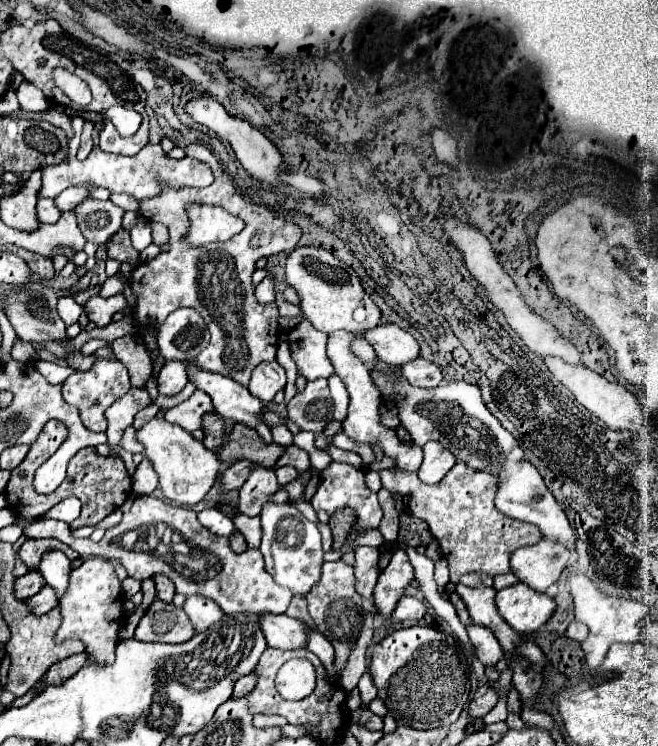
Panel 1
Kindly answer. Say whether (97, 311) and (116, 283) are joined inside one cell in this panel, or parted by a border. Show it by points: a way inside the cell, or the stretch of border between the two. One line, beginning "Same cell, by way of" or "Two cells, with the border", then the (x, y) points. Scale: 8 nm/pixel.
Two cells, with the border (98, 296), (102, 298), (109, 298), (115, 296), (116, 294), (119, 294), (120, 292), (123, 292)

